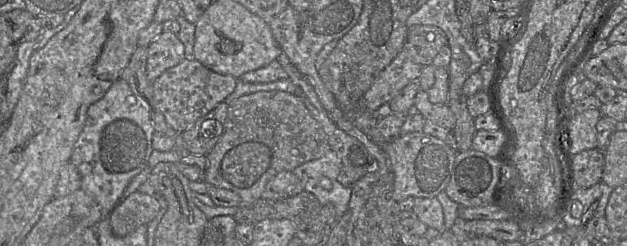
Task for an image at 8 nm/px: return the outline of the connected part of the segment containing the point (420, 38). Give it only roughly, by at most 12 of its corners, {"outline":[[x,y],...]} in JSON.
{"outline":[[439,27],[408,28],[406,42],[424,67],[447,45]]}

